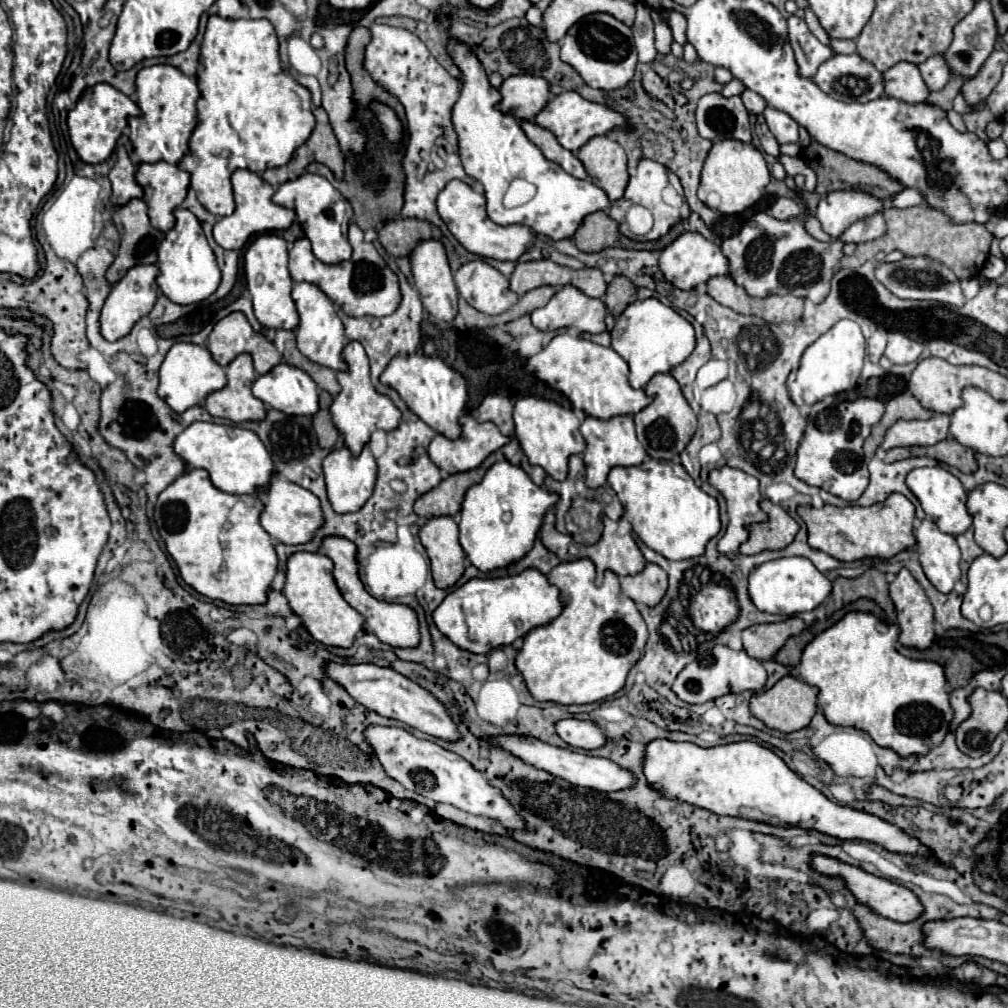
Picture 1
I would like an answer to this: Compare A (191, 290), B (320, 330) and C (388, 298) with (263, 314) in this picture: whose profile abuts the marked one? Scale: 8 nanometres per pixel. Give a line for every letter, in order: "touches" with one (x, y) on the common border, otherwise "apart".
A: apart
B: touches (295, 306)
C: touches (287, 265)

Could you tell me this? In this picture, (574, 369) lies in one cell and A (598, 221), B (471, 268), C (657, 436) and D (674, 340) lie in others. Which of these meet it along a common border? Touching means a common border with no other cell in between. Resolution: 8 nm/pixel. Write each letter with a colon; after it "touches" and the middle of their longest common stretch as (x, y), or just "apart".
A: apart
B: apart
C: touches (647, 405)
D: touches (628, 368)

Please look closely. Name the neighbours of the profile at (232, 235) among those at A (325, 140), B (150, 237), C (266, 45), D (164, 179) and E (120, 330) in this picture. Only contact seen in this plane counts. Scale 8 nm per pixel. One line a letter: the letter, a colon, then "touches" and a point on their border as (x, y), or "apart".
A: touches (267, 182)
B: apart
C: touches (232, 188)
D: apart
E: apart

